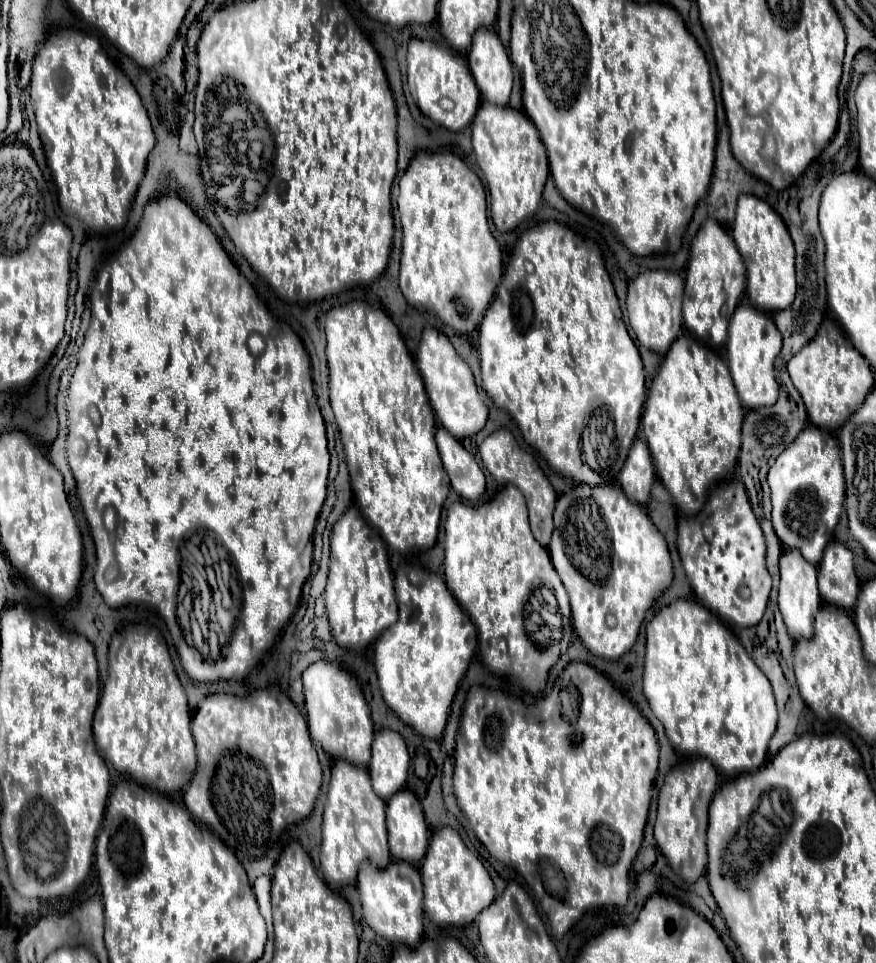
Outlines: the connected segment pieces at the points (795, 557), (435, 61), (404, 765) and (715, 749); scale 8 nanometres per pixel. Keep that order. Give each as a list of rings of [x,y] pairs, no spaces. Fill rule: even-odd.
[[[784,551],[780,557],[780,587],[778,587],[778,609],[782,613],[784,625],[792,639],[812,639],[814,635],[814,615],[820,609],[816,567],[806,563],[796,551]]]
[[[412,39],[408,45],[408,79],[406,81],[414,103],[420,107],[420,111],[426,117],[434,119],[434,123],[450,131],[460,131],[472,123],[480,105],[478,87],[474,87],[474,79],[470,79],[470,69],[466,67],[466,61],[458,57],[456,51],[450,51],[450,47],[436,41]],[[444,97],[452,99],[454,105],[444,101]]]
[[[380,729],[374,735],[372,761],[368,767],[374,793],[386,801],[400,791],[408,777],[408,765],[410,755],[404,739],[396,731]]]
[[[678,599],[666,607],[662,607],[652,621],[646,623],[646,657],[644,657],[644,675],[642,675],[642,693],[650,705],[650,709],[654,711],[654,715],[658,717],[658,721],[664,725],[666,737],[672,743],[672,747],[684,755],[698,755],[698,757],[706,757],[710,759],[710,763],[724,775],[740,775],[740,773],[752,773],[758,771],[762,767],[762,763],[766,761],[766,749],[768,749],[768,741],[776,731],[776,703],[774,703],[774,695],[772,695],[772,687],[770,681],[766,679],[766,675],[756,667],[756,663],[748,657],[748,653],[744,651],[742,643],[738,641],[738,637],[718,619],[718,615],[714,615],[712,611],[708,611],[706,607],[702,607],[700,603],[696,603],[694,599]]]

